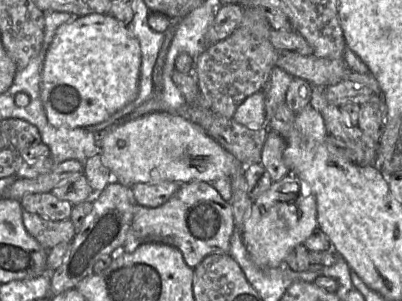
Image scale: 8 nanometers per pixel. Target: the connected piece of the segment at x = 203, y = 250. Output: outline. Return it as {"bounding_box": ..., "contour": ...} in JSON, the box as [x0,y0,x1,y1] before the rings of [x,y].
{"bounding_box":[121,182,235,269],"contour":[[[190,182],[181,185],[176,194],[160,207],[147,208],[137,204],[121,251],[132,253],[146,243],[170,245],[179,249],[186,264],[194,269],[209,255],[230,254],[230,239],[234,229],[235,222],[230,202],[225,201],[211,183]]]}

